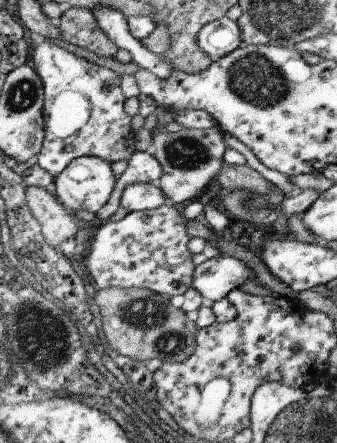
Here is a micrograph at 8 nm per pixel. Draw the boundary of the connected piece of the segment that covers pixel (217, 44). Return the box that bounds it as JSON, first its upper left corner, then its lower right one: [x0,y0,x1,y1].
[196,17,241,61]

